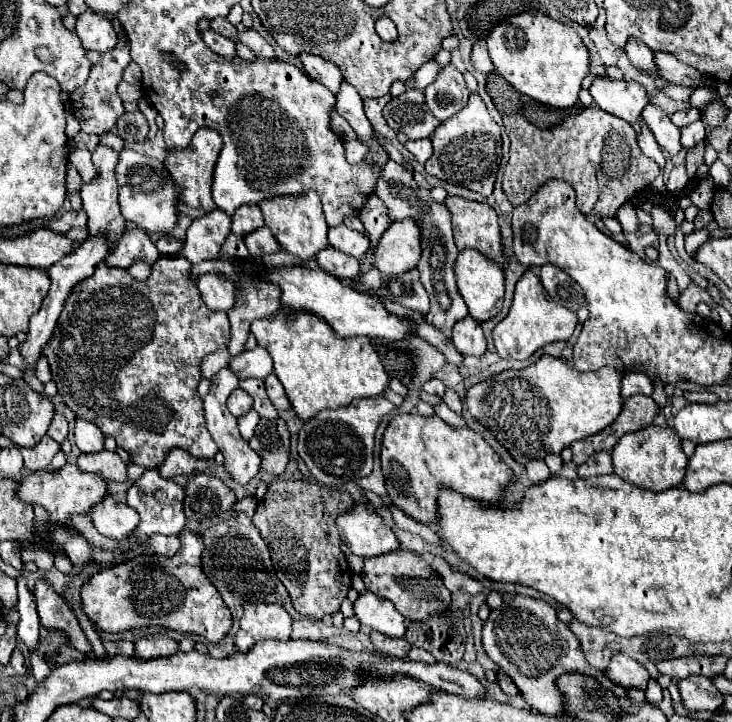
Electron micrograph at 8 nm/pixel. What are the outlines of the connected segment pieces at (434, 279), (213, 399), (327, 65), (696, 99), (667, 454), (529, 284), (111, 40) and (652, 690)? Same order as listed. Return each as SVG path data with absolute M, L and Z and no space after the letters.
M388 160L388 164L382 168L382 172L376 180L376 192L374 194L386 204L390 222L412 218L420 226L422 256L420 256L420 262L418 262L416 268L420 270L420 282L430 296L430 310L426 314L426 322L450 336L452 326L460 318L464 318L464 314L468 314L466 302L458 292L456 276L454 276L454 260L458 256L458 248L456 248L454 236L452 236L450 210L446 208L446 204L432 200L430 190L420 188L416 184L416 180L412 178L412 174L408 170L404 170L400 164L396 164L394 160Z
M222 368L210 382L212 382L210 392L204 396L204 412L206 412L208 430L210 430L212 438L214 438L214 442L220 446L222 454L226 456L224 468L232 474L232 478L236 482L248 484L258 474L258 470L260 470L260 458L254 454L254 450L250 448L250 444L246 440L242 440L242 436L238 432L238 426L236 426L236 418L226 408L226 400L230 396L230 392L238 386L238 378L228 368Z
M302 54L300 60L302 60L304 68L306 68L306 74L312 80L324 84L328 90L338 94L340 84L344 82L344 76L342 76L340 68L334 62L328 62L328 60L320 58L320 56L310 56L310 54Z
M694 90L692 96L690 96L691 106L702 110L702 106L704 106L708 100L712 100L714 96L716 96L716 92L712 92L712 90Z
M646 426L638 432L630 432L624 434L618 444L612 450L612 464L614 464L614 472L628 480L630 484L648 488L652 492L662 492L668 488L674 488L682 482L684 470L686 470L686 454L682 452L680 446L680 436L676 434L674 428L670 426Z
M526 270L522 278L516 284L514 290L514 302L510 306L508 316L498 322L492 330L492 340L502 358L514 358L514 360L528 360L538 348L558 342L558 340L568 340L578 324L578 316L572 310L566 310L558 302L552 302L540 284L540 278L536 272Z
M86 10L78 16L76 34L86 50L98 50L104 54L116 46L116 32L112 22L92 10Z
M650 680L650 682L648 682L648 688L646 688L646 702L648 702L648 704L652 702L652 706L658 706L658 704L662 702L662 688L658 686L656 680Z

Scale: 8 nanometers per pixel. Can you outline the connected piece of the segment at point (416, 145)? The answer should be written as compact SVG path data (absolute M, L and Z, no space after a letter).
M424 138L424 140L408 140L404 146L414 154L414 158L420 164L424 164L432 154L432 142L428 138Z

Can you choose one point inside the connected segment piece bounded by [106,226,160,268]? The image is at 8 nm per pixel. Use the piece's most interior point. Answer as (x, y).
(134, 245)

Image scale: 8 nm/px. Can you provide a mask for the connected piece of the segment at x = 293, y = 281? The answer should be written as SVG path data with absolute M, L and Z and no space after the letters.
M288 266L288 268L270 270L268 278L272 278L272 282L276 282L282 288L282 308L314 312L320 318L324 318L342 338L368 336L368 338L384 338L384 340L398 342L414 334L410 320L388 312L378 298L358 292L354 286L342 284L338 278L334 278L324 270Z

